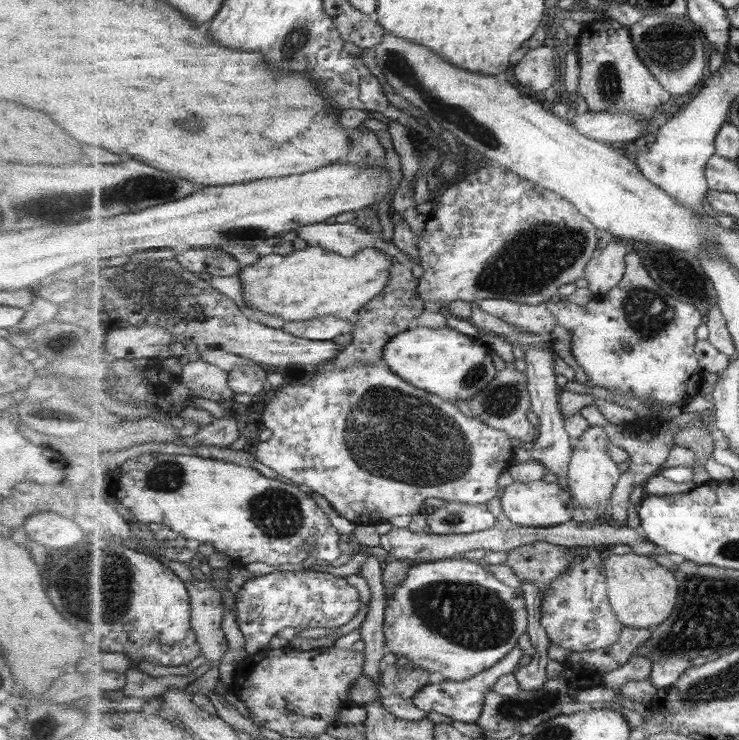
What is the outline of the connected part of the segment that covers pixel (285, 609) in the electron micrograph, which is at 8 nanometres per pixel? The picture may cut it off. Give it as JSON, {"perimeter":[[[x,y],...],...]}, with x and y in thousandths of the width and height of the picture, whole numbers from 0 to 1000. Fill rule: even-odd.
{"perimeter":[[[422,769],[371,772],[363,777],[336,784],[321,800],[318,814],[322,849],[332,861],[332,874],[338,884],[350,882],[367,870],[378,851],[391,849],[461,849],[478,839],[491,814],[480,792],[442,773]]]}

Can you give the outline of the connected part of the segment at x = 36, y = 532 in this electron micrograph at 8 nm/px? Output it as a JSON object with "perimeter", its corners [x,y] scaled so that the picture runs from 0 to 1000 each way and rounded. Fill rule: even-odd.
{"perimeter":[[[55,691],[35,707],[37,728],[69,741],[88,741],[106,732],[111,720],[78,695]]]}

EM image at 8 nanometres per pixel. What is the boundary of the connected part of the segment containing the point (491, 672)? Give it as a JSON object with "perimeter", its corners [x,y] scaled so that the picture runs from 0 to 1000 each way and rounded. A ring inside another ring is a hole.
{"perimeter":[[[700,872],[678,895],[628,920],[601,919],[570,930],[558,945],[562,954],[578,962],[594,962],[624,976],[645,977],[655,958],[659,934],[667,932],[673,920],[685,911],[696,909],[702,892],[710,886],[710,877]]]}

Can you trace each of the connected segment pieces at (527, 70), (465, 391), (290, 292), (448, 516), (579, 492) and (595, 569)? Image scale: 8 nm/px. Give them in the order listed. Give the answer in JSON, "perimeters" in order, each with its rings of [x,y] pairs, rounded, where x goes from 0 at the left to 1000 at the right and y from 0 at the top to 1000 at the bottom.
{"perimeters":[[[[739,61],[716,68],[713,76],[705,81],[705,86],[697,89],[694,97],[697,97],[697,105],[710,119],[724,124],[746,122],[754,105],[751,68]]],[[[563,442],[529,458],[518,478],[521,492],[549,516],[610,543],[624,539],[633,543],[659,524],[677,503],[664,486],[667,476],[655,466],[606,442]]],[[[430,332],[399,336],[388,346],[365,342],[323,368],[333,392],[333,408],[357,424],[380,427],[392,435],[426,432],[437,427],[475,431],[502,405],[517,399],[526,381],[532,350],[524,341],[497,334],[480,346],[464,346]]],[[[604,677],[578,696],[581,715],[589,722],[640,722],[671,711],[671,682],[629,681]]],[[[800,576],[794,585],[786,592],[785,600],[777,607],[770,628],[770,662],[778,670],[777,676],[786,686],[800,686],[800,689],[816,689],[817,697],[824,696],[828,688],[827,668],[840,646],[838,630],[819,611],[821,603],[823,585],[813,576]]],[[[781,739],[770,750],[775,753],[773,765],[732,807],[731,842],[743,865],[778,881],[808,878],[835,869],[840,864],[844,843],[824,811],[819,757],[813,754],[813,746],[808,739]]]]}

